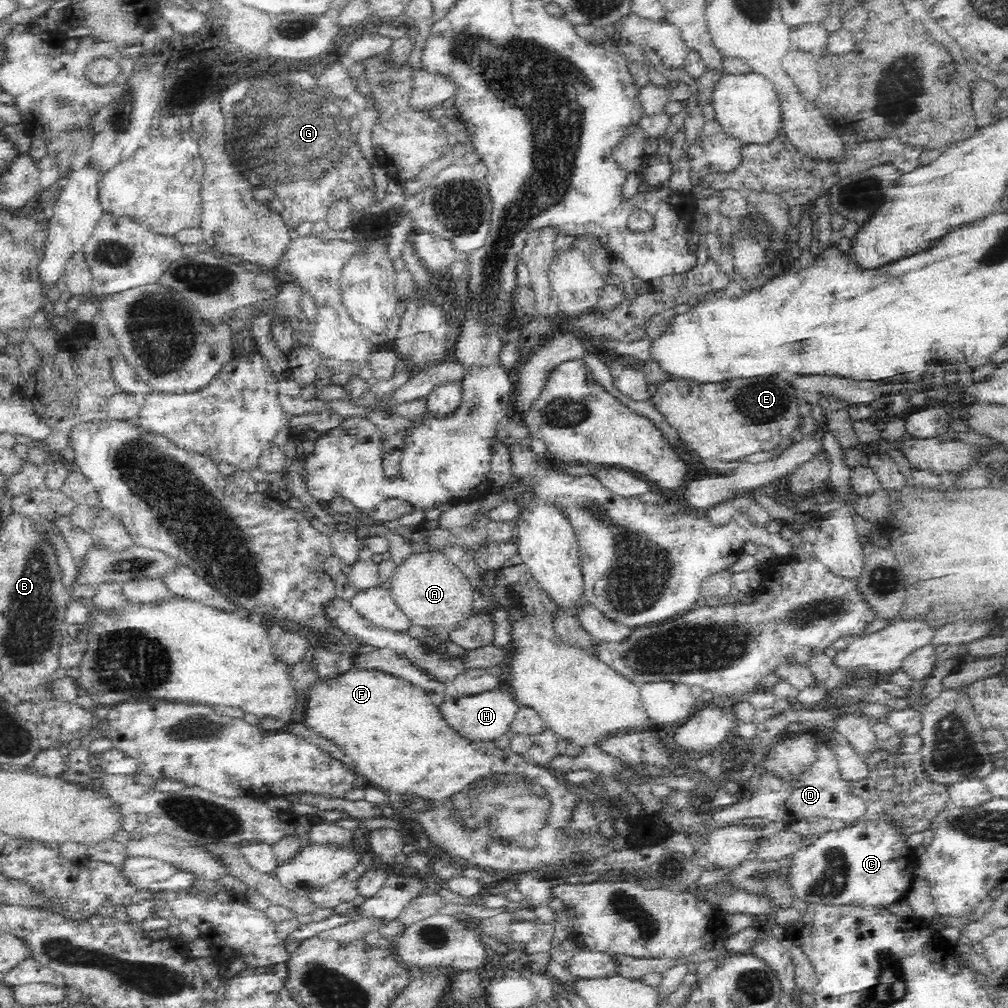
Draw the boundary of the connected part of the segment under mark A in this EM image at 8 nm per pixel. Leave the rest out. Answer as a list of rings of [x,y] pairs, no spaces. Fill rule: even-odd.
[[[417,549],[410,558],[395,568],[387,585],[390,586],[394,602],[410,618],[412,624],[430,629],[442,638],[447,638],[460,622],[476,614],[476,587],[472,586],[472,581],[466,578],[464,572],[447,555],[442,554],[441,549]]]

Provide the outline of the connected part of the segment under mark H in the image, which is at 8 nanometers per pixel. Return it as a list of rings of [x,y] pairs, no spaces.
[[[506,688],[492,691],[459,696],[458,694],[447,695],[440,706],[444,719],[466,739],[479,741],[493,741],[504,734],[510,733],[512,724],[516,719],[520,704],[514,695]]]

